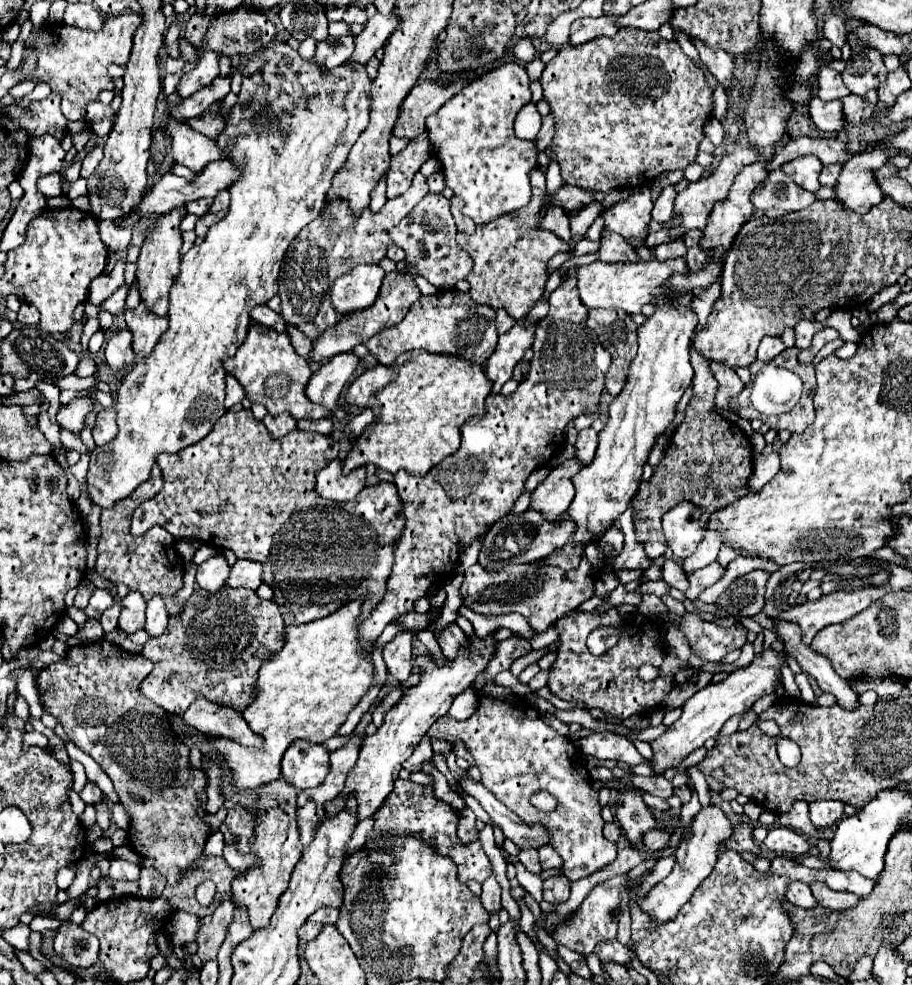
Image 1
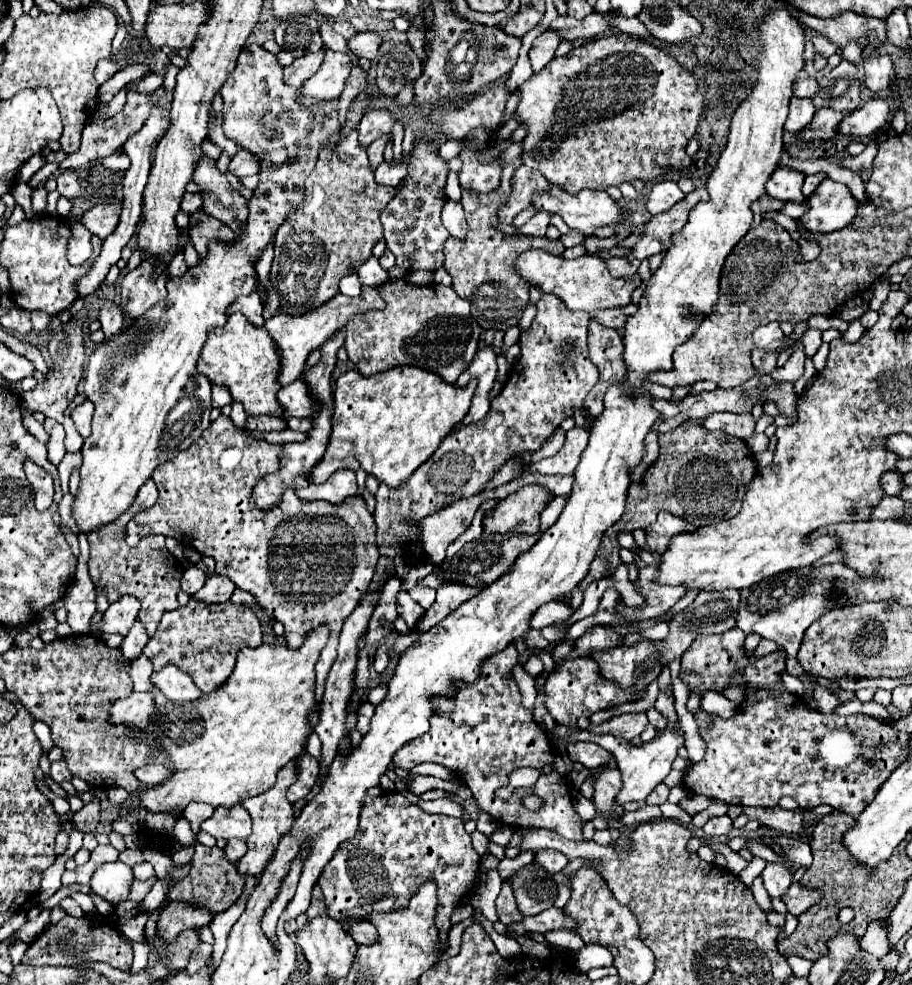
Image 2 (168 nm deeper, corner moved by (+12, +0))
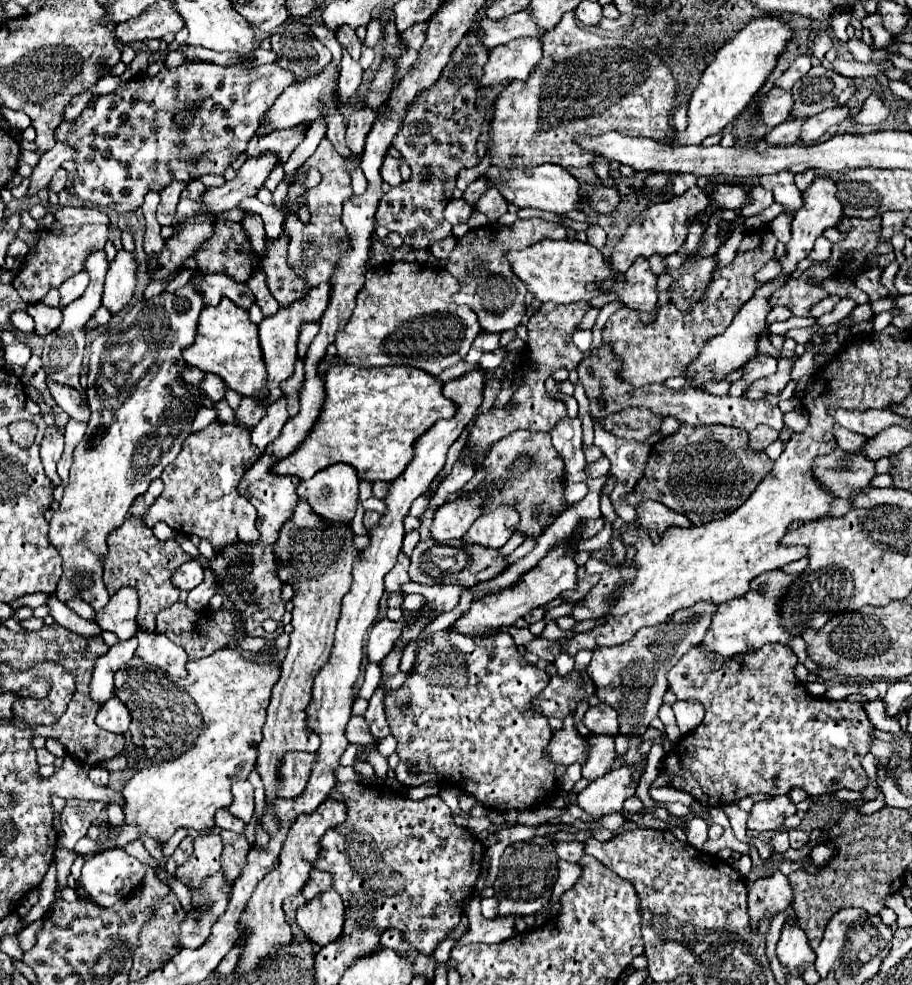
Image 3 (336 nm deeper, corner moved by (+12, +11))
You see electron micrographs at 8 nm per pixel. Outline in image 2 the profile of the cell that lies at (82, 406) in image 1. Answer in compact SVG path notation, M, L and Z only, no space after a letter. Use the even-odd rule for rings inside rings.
M46 423L50 439L48 439L48 459L50 463L58 465L60 459L64 457L66 449L64 449L64 427L60 423Z

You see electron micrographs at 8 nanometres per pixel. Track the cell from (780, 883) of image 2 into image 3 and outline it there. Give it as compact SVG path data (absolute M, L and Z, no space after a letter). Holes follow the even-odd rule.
M778 830L772 838L770 838L770 846L774 848L774 852L786 852L788 846L788 832L786 830Z

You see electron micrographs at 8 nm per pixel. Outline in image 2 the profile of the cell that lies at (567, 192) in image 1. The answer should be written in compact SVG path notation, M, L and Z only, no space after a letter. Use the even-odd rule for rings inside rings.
M522 165L516 169L516 173L512 177L512 187L514 187L514 191L512 191L510 199L498 211L500 223L512 223L520 211L532 207L530 199L534 199L534 195L538 195L542 191L550 191L552 185L540 171L534 171L526 165Z

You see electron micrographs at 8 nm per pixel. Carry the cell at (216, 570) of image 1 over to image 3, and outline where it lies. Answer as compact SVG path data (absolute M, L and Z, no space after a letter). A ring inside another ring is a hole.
M190 560L190 562L184 562L182 566L178 566L174 570L174 576L172 576L172 584L180 590L192 590L196 588L204 578L204 570L200 566L200 562L196 560Z

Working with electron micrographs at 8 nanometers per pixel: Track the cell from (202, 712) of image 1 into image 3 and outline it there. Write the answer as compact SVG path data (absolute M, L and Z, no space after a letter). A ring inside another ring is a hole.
M138 626L136 632L138 638L138 650L136 656L142 658L144 662L162 668L174 678L184 678L186 676L186 652L178 644L170 642L166 636L156 634L156 632L146 632L142 626Z

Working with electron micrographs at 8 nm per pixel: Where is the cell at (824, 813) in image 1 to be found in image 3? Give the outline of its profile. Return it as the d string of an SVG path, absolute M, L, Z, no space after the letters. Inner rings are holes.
M776 796L774 800L754 802L750 810L750 818L746 822L748 830L764 832L764 830L778 830L784 818L796 814L796 806L788 796Z

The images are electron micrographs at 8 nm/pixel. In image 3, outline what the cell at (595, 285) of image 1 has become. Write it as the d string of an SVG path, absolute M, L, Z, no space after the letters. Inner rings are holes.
M542 240L534 246L528 246L518 252L506 252L506 260L512 266L512 272L526 284L528 292L534 294L540 302L556 302L556 304L568 304L568 302L590 302L590 298L596 292L588 292L586 286L590 282L602 284L604 288L612 288L614 282L624 280L622 274L614 272L610 264L604 260L602 252L590 246L588 242L578 240Z

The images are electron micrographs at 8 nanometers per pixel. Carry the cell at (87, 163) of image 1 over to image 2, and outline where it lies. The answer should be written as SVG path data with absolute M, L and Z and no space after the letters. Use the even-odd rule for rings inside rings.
M62 171L58 175L58 191L60 195L64 195L66 199L74 201L82 195L82 183L76 171Z

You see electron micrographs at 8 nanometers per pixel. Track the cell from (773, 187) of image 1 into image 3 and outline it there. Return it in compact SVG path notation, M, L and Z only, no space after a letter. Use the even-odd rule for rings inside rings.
M756 186L756 188L750 190L750 204L746 204L746 208L742 208L740 216L742 216L742 218L756 216L756 214L760 214L764 208L768 208L772 202L774 202L772 192L770 192L770 190L764 190L762 186Z

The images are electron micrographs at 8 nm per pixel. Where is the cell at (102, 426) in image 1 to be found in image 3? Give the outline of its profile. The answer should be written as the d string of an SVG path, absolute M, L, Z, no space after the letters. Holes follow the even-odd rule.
M46 378L46 388L48 392L52 394L54 402L70 416L70 418L76 418L76 420L84 420L88 422L90 420L90 408L88 404L82 402L82 396L78 394L78 390L66 386L66 384L58 384L58 382L52 382Z

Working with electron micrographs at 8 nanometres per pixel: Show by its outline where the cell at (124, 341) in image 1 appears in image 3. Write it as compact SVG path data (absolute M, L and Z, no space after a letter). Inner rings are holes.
M126 250L116 252L116 258L110 262L110 270L106 274L106 284L104 284L102 306L106 306L112 314L120 312L130 302L136 288L138 266L140 264L136 256Z

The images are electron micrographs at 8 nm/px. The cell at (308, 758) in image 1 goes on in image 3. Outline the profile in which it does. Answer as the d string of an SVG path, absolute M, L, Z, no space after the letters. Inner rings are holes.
M286 752L282 764L278 766L278 776L282 776L282 784L278 786L278 798L296 798L298 794L302 794L314 760L316 754L310 752Z

